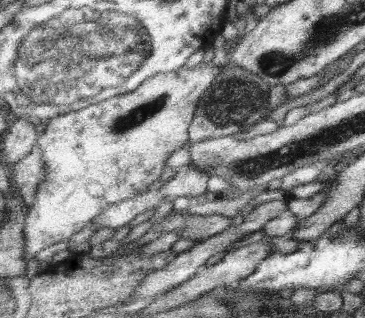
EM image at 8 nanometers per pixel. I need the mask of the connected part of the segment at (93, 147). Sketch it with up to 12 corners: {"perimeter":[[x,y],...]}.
{"perimeter":[[225,67],[43,122],[28,257],[157,183]]}

